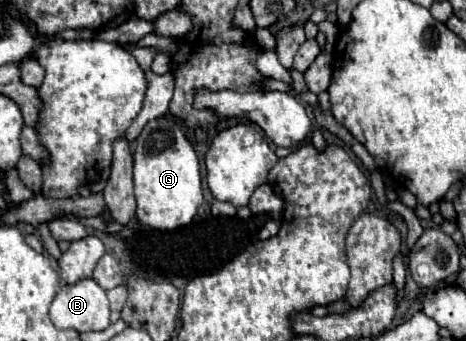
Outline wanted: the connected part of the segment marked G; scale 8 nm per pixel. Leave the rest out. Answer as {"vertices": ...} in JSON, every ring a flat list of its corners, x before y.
{"vertices":[[171,116,147,122,137,138,133,160,137,220,153,230,175,230,187,226,203,202,203,192,197,154,177,122]]}

